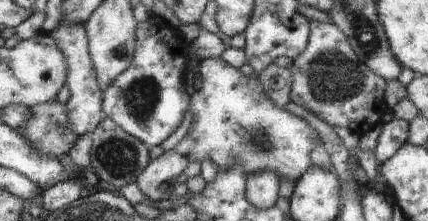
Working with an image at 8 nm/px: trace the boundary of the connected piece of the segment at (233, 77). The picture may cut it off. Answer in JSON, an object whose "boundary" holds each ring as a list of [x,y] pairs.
{"boundary":[[[221,57],[206,58],[198,61],[197,64],[201,87],[197,91],[191,90],[190,93],[189,109],[193,114],[193,123],[190,124],[183,139],[173,149],[151,159],[147,169],[137,179],[136,185],[149,197],[149,200],[162,200],[167,181],[182,173],[189,162],[201,162],[203,159],[209,159],[217,165],[217,168],[238,166],[245,176],[253,173],[270,172],[279,181],[297,182],[301,175],[312,167],[310,152],[316,144],[321,143],[315,129],[305,119],[292,115],[289,111],[285,111],[284,107],[277,107],[269,97],[265,97],[257,79],[251,75],[243,75],[239,69],[234,69]]]}

